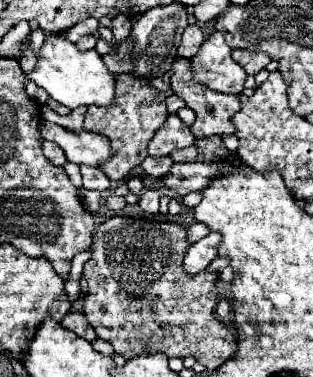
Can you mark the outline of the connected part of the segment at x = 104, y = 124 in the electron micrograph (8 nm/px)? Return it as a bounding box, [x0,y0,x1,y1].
[85,72,173,182]

